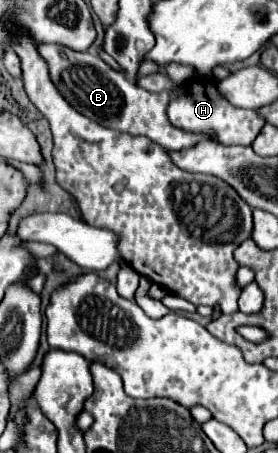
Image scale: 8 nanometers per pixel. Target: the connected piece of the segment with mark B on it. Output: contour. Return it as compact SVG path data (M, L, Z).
M40 45L38 53L48 63L50 79L60 91L60 95L88 119L108 129L124 131L130 135L144 135L152 139L154 143L162 145L166 151L184 151L208 139L206 133L182 131L168 121L166 105L172 99L172 93L176 91L160 91L160 93L144 91L136 87L134 83L130 83L124 77L124 73L110 69L98 55L92 55L92 53L80 53L60 45Z

